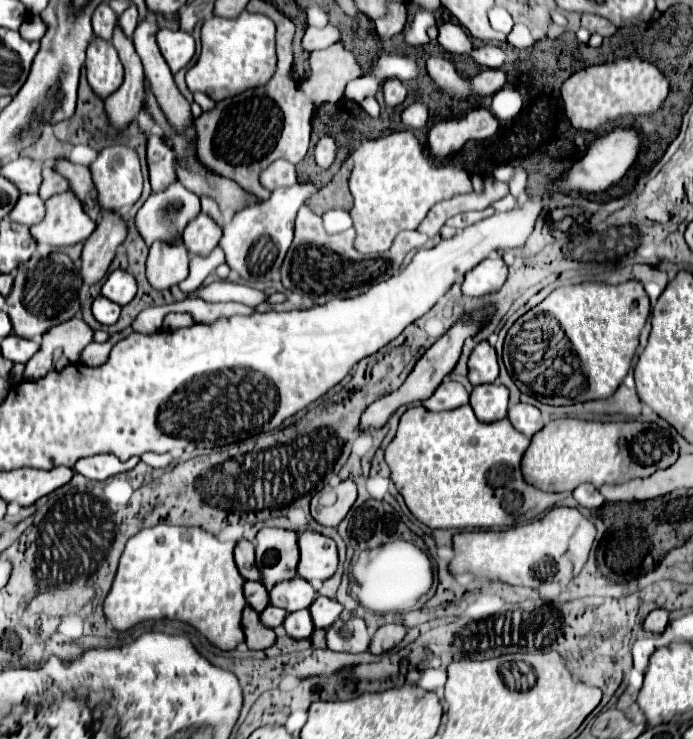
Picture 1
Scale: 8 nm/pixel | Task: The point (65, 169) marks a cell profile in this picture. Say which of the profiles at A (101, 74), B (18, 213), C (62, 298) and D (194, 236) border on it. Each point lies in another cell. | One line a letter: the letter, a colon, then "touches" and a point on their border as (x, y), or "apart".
A: apart
B: apart
C: apart
D: apart

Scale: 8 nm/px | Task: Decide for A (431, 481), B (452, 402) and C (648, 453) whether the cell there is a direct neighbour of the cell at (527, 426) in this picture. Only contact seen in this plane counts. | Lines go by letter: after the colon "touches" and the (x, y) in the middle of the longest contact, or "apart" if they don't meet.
A: touches (518, 430)
B: apart
C: touches (537, 431)

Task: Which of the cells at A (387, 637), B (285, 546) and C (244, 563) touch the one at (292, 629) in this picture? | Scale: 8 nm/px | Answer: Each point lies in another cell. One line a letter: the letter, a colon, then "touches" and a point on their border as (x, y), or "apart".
A: apart
B: apart
C: apart

